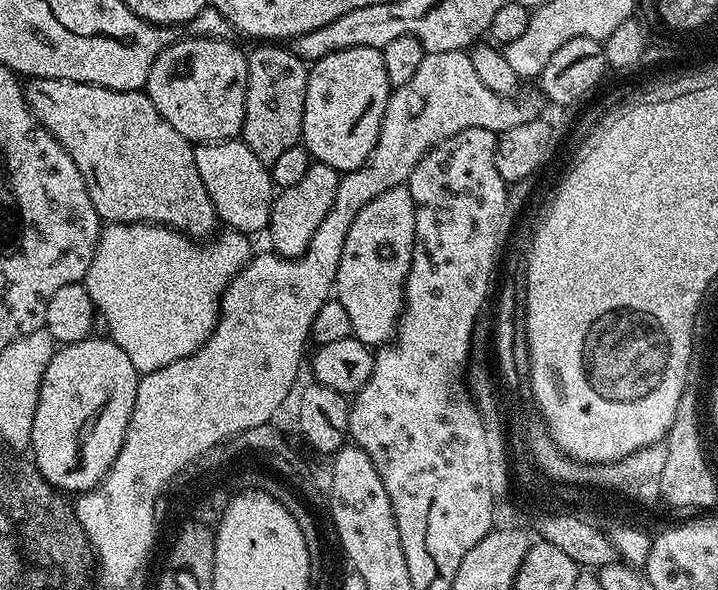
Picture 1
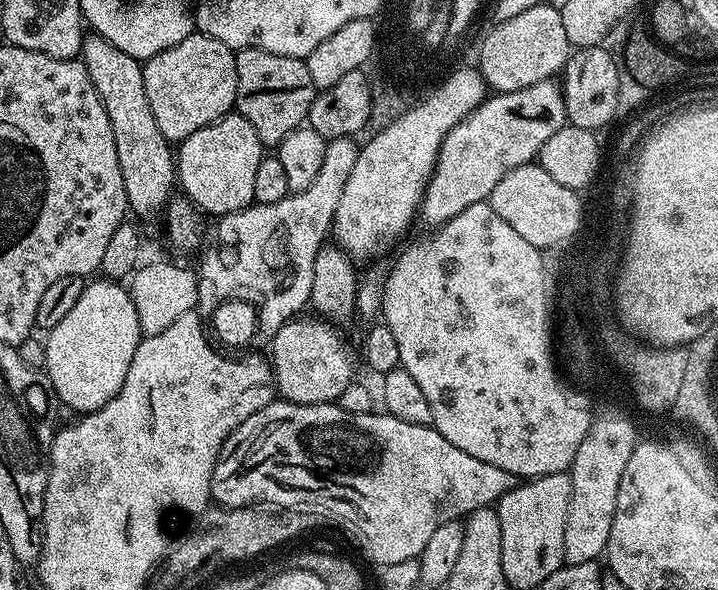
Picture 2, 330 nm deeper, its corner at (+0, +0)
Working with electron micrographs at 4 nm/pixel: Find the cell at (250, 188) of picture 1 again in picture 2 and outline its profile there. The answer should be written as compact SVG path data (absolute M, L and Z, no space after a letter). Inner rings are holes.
M233 110L221 120L210 122L210 126L202 126L202 130L194 130L194 134L179 141L174 156L179 191L184 191L181 193L201 213L212 215L212 218L242 210L254 201L254 177L258 162L265 154L265 145L261 144L254 126Z

